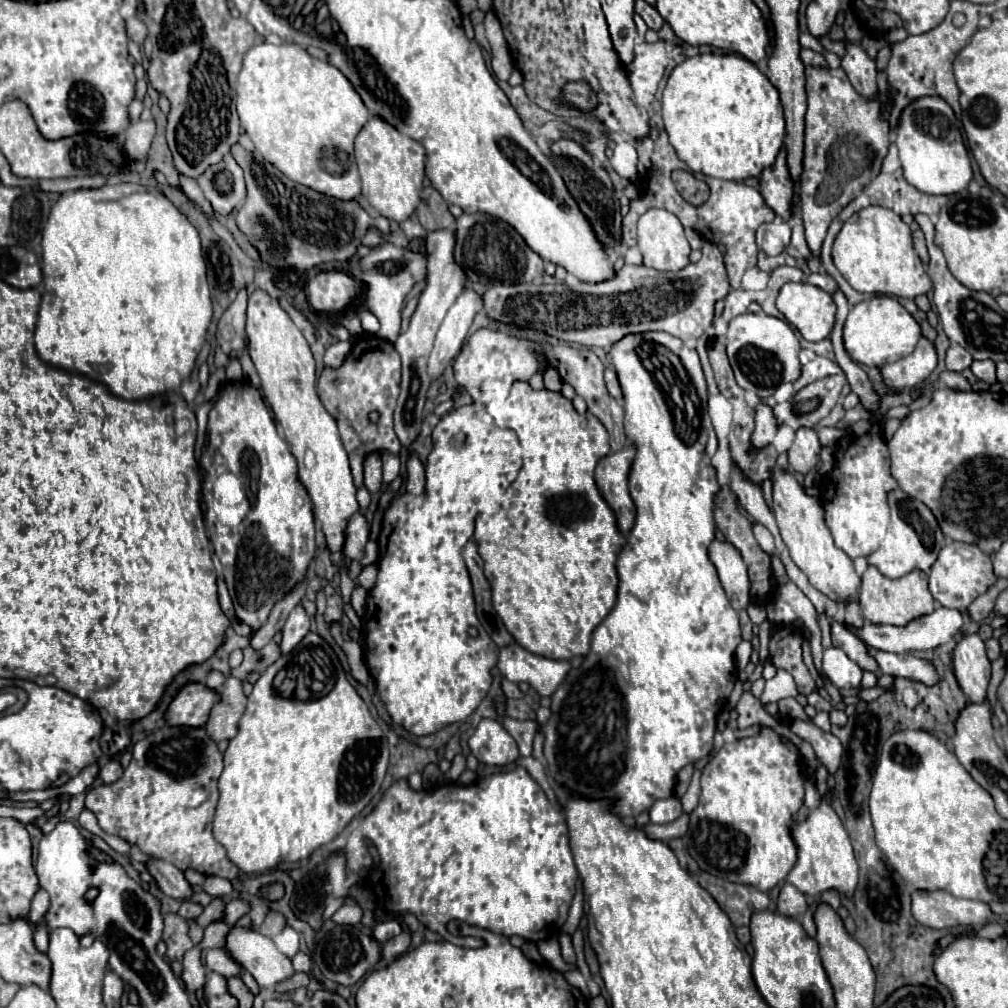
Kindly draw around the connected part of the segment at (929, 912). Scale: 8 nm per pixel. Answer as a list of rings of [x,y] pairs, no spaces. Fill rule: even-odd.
[[[915,891],[911,895],[913,917],[927,927],[943,929],[957,925],[983,925],[991,919],[991,909],[983,901],[957,899],[947,891]]]

